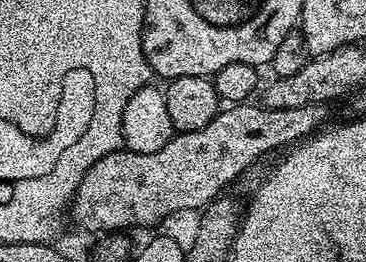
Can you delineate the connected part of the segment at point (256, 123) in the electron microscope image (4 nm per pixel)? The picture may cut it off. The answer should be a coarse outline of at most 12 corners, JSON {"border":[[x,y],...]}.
{"border":[[234,103],[155,154],[95,163],[68,206],[86,233],[201,211],[326,105]]}

